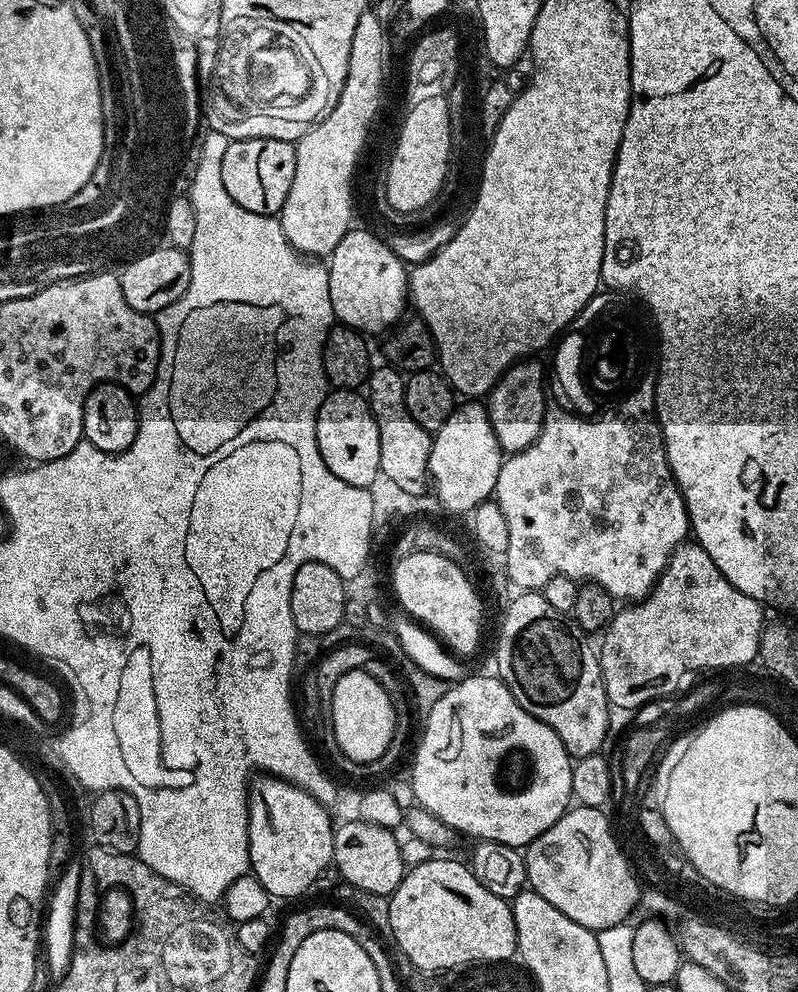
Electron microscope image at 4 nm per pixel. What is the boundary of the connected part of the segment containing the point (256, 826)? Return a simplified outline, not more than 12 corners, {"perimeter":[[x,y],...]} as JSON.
{"perimeter":[[289,780],[248,785],[248,863],[269,897],[333,863],[329,809]]}

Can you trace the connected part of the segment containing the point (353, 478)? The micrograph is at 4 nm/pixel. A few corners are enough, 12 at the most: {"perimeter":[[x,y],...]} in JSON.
{"perimeter":[[332,390],[316,419],[322,462],[371,489],[378,422],[356,390]]}

